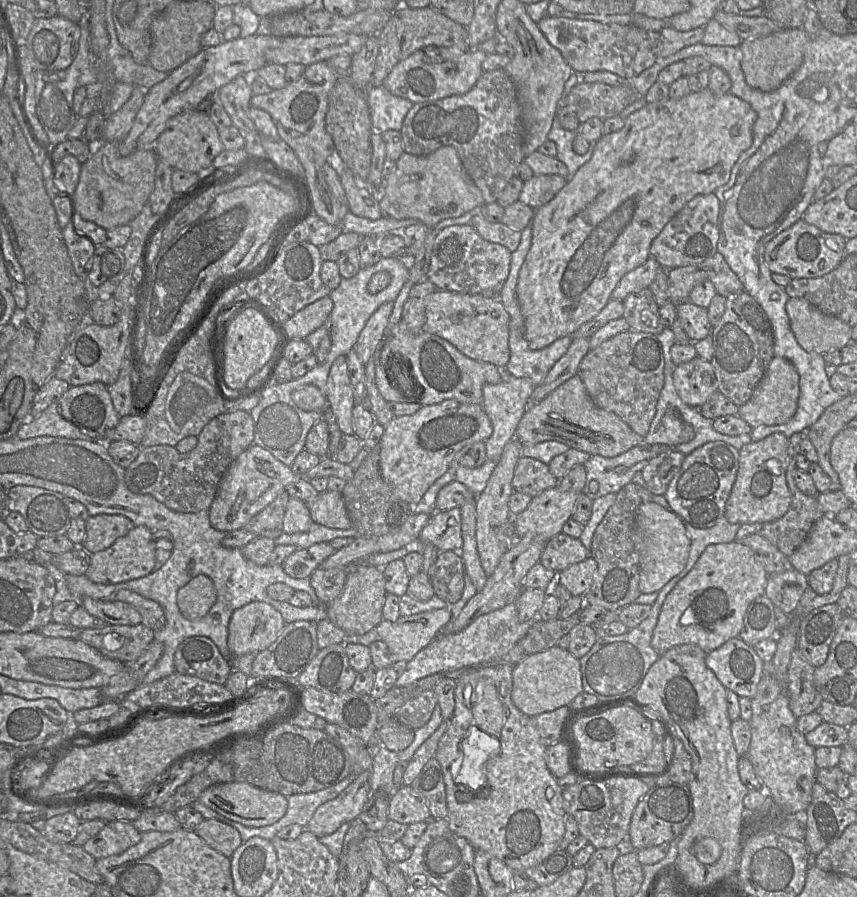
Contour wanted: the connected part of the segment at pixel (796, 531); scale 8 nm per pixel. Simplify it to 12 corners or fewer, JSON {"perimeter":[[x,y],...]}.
{"perimeter":[[804,433],[789,440],[786,480],[792,494],[778,520],[742,524],[734,541],[758,534],[789,558],[823,517],[816,497],[794,479]]}

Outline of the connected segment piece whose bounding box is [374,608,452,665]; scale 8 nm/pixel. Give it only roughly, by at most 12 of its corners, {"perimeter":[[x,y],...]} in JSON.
{"perimeter":[[442,608],[382,619],[374,630],[394,665],[430,644],[451,619]]}

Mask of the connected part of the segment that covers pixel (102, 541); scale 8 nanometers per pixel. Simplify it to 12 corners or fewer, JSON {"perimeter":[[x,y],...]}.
{"perimeter":[[123,515],[85,521],[80,547],[93,554],[135,527]]}

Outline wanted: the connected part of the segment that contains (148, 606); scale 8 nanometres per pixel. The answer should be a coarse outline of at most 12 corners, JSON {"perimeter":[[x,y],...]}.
{"perimeter":[[118,590],[103,598],[133,606],[141,623],[153,631],[166,618],[154,600],[131,590]]}

